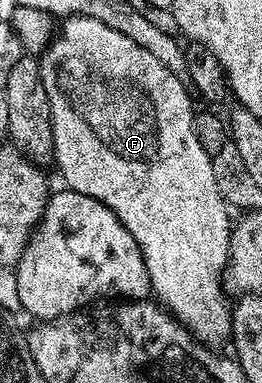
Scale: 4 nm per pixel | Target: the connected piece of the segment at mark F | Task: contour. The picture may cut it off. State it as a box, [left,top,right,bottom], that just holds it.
[38,17,232,347]

